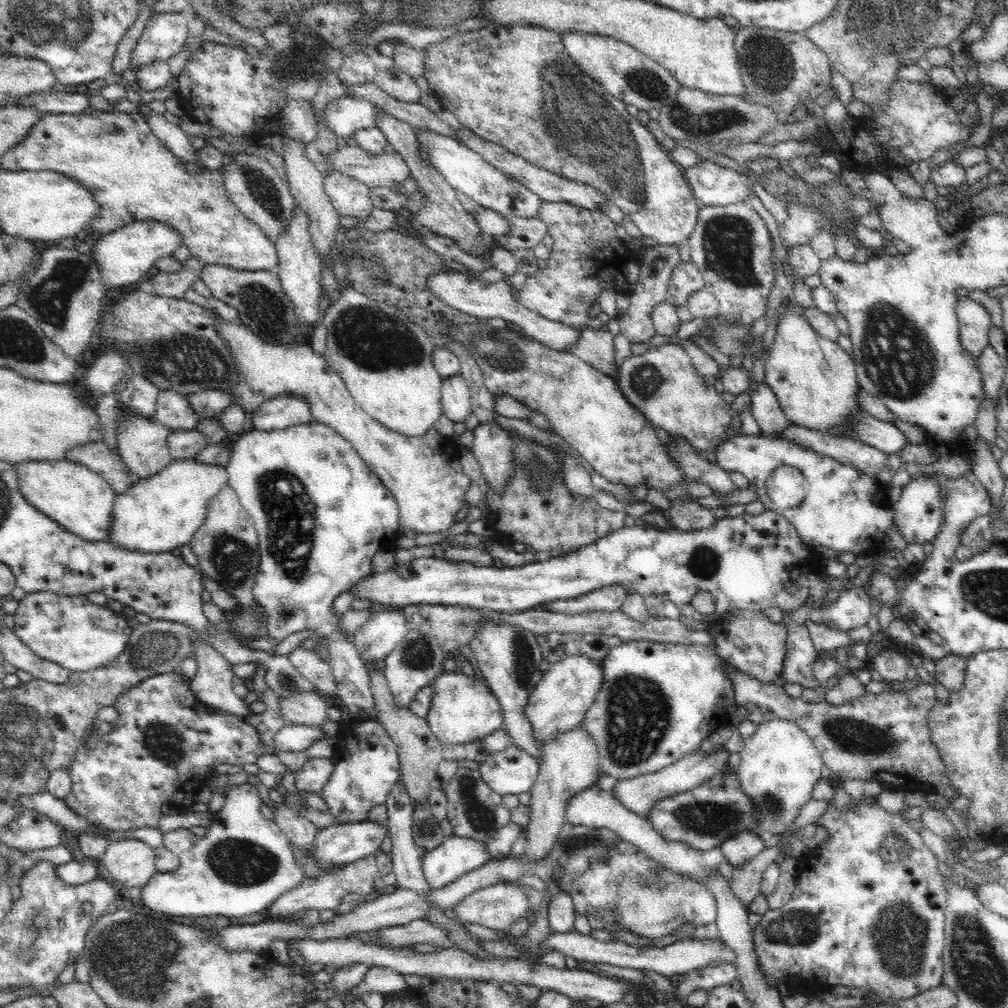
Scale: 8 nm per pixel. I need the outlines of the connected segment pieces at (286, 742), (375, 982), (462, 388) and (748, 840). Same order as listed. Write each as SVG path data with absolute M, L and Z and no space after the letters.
M288 724L280 728L274 737L277 751L302 752L310 748L317 740L324 738L324 728L313 728L312 726L300 726Z
M371 966L366 970L366 974L358 986L342 993L341 1001L343 1004L347 1001L352 1002L371 990L385 995L405 990L406 987L403 974L388 967Z
M462 376L443 378L441 403L444 416L452 422L464 422L471 413L471 389Z
M752 831L737 832L734 836L729 836L724 840L719 847L723 858L733 869L743 867L765 849L759 835Z

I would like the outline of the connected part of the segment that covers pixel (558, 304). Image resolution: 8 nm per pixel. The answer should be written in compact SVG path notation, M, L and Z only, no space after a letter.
M544 201L537 218L546 223L554 239L553 253L546 268L527 276L522 289L515 293L520 306L544 319L580 328L589 319L588 310L598 300L602 288L615 293L630 293L634 288L641 271L637 265L641 257L617 238L616 225L603 213Z

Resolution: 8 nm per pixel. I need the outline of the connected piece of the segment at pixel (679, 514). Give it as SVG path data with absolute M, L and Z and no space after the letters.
M694 499L686 502L672 503L670 509L670 522L672 528L680 531L697 531L711 527L716 520L714 510L708 509Z

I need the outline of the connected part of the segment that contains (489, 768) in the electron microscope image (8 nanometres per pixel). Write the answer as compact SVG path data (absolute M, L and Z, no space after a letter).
M512 744L479 763L479 771L487 787L501 796L531 792L539 778L538 761Z

